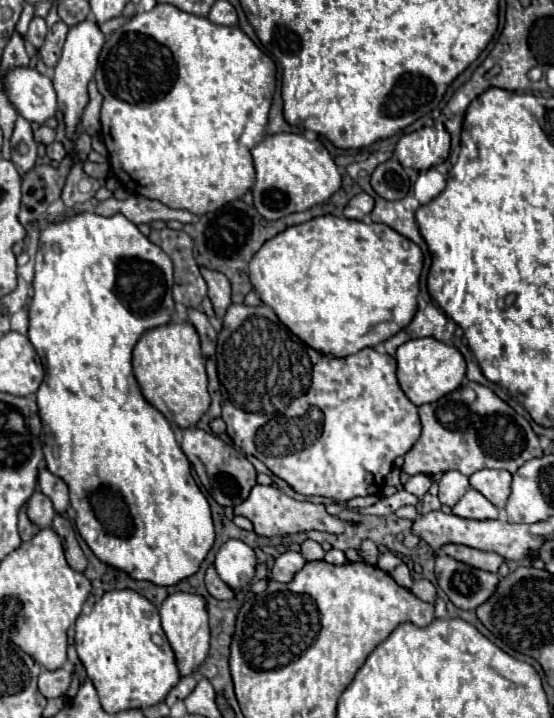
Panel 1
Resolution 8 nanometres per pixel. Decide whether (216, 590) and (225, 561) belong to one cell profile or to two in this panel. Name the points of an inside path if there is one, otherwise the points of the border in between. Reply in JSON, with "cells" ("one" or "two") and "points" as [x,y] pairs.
{"cells":"two","points":[[213,564],[220,579],[236,592]]}

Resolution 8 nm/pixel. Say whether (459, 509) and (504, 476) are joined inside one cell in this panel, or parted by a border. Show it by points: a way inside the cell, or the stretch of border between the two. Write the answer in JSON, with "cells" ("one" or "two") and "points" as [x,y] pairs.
{"cells":"two","points":[[471,488],[482,493],[501,512]]}

